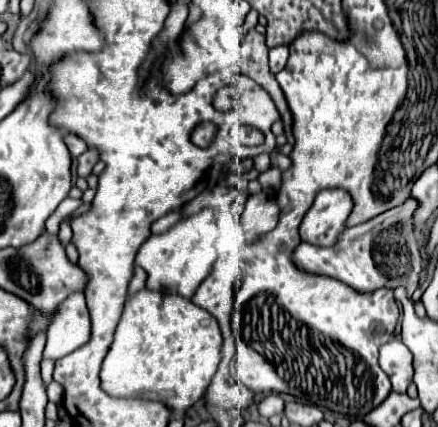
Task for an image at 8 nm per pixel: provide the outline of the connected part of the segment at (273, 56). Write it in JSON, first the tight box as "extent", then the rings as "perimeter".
{"extent":[270,44,288,74],"perimeter":[[[282,44],[282,46],[270,48],[270,68],[274,74],[280,72],[286,66],[286,62],[288,62],[288,46]]]}

